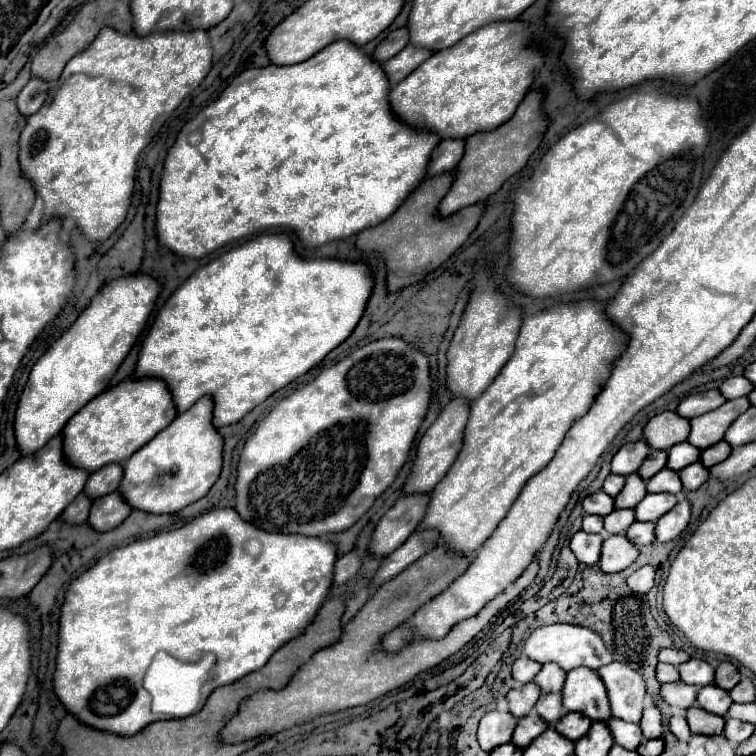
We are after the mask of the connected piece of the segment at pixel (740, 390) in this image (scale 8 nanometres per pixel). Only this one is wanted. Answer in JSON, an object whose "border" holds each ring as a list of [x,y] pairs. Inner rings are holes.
{"border":[[[732,376],[732,378],[724,380],[722,386],[720,386],[720,392],[724,394],[726,400],[748,396],[752,390],[754,390],[752,382],[748,378],[744,378],[744,376]]]}

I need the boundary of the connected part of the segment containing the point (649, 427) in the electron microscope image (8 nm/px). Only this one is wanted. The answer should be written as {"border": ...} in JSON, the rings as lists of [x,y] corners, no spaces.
{"border":[[[662,412],[646,424],[644,438],[650,444],[650,448],[670,450],[674,444],[684,442],[688,438],[688,432],[690,422],[686,418],[682,418],[676,412]]]}

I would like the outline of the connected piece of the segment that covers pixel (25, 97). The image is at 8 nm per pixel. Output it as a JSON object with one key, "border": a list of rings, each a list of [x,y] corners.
{"border":[[[32,78],[32,80],[22,88],[22,92],[20,92],[18,98],[16,98],[16,104],[18,104],[20,114],[22,114],[22,116],[34,114],[34,112],[44,104],[44,100],[46,100],[46,96],[48,96],[48,88],[50,88],[48,82],[42,82],[42,80],[38,80],[38,78]]]}

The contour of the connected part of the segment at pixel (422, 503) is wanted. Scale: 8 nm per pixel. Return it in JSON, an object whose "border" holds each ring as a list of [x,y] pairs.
{"border":[[[416,492],[400,496],[396,504],[378,522],[370,542],[370,552],[376,556],[388,556],[400,544],[404,544],[406,538],[418,528],[418,524],[426,516],[428,504],[430,494]]]}

